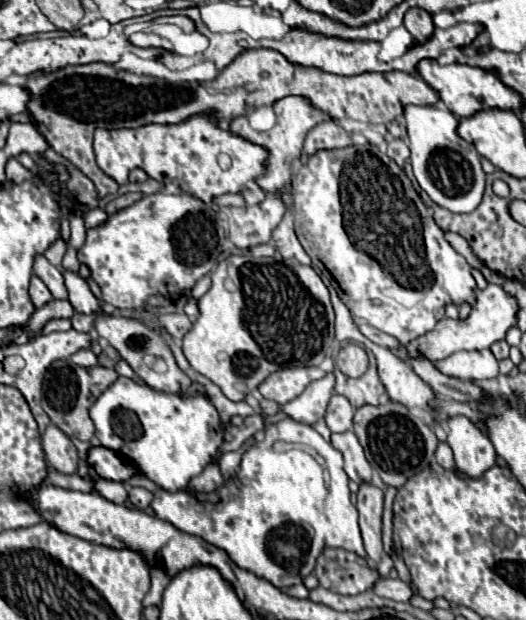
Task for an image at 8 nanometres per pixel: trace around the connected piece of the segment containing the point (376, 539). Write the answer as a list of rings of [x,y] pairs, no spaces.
[[[362,483],[358,489],[358,515],[364,547],[368,557],[380,561],[382,555],[382,507],[384,507],[384,491],[372,483]]]

